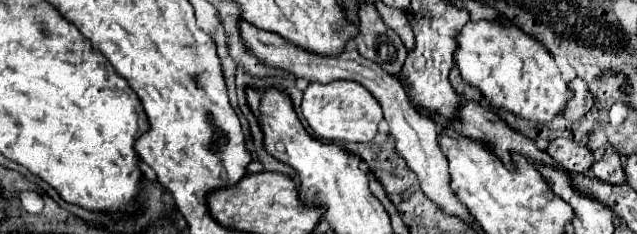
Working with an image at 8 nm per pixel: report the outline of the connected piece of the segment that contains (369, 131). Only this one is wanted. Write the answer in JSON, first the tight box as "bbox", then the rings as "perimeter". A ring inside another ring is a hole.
{"bbox":[302,81,382,143],"perimeter":[[[332,81],[332,83],[310,83],[304,91],[304,99],[302,99],[302,113],[310,125],[310,129],[314,131],[316,137],[324,139],[324,141],[350,141],[350,143],[368,143],[374,139],[374,135],[378,133],[378,123],[382,121],[382,107],[378,105],[378,101],[358,83],[354,81]]]}

